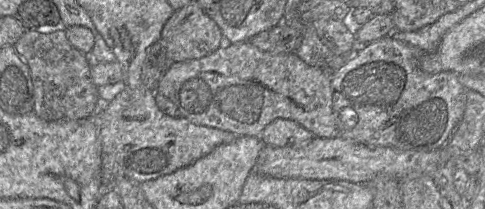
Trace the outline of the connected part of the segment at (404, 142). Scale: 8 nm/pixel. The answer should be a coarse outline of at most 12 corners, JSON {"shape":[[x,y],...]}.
{"shape":[[389,35],[330,71],[338,136],[431,151],[467,89]]}

